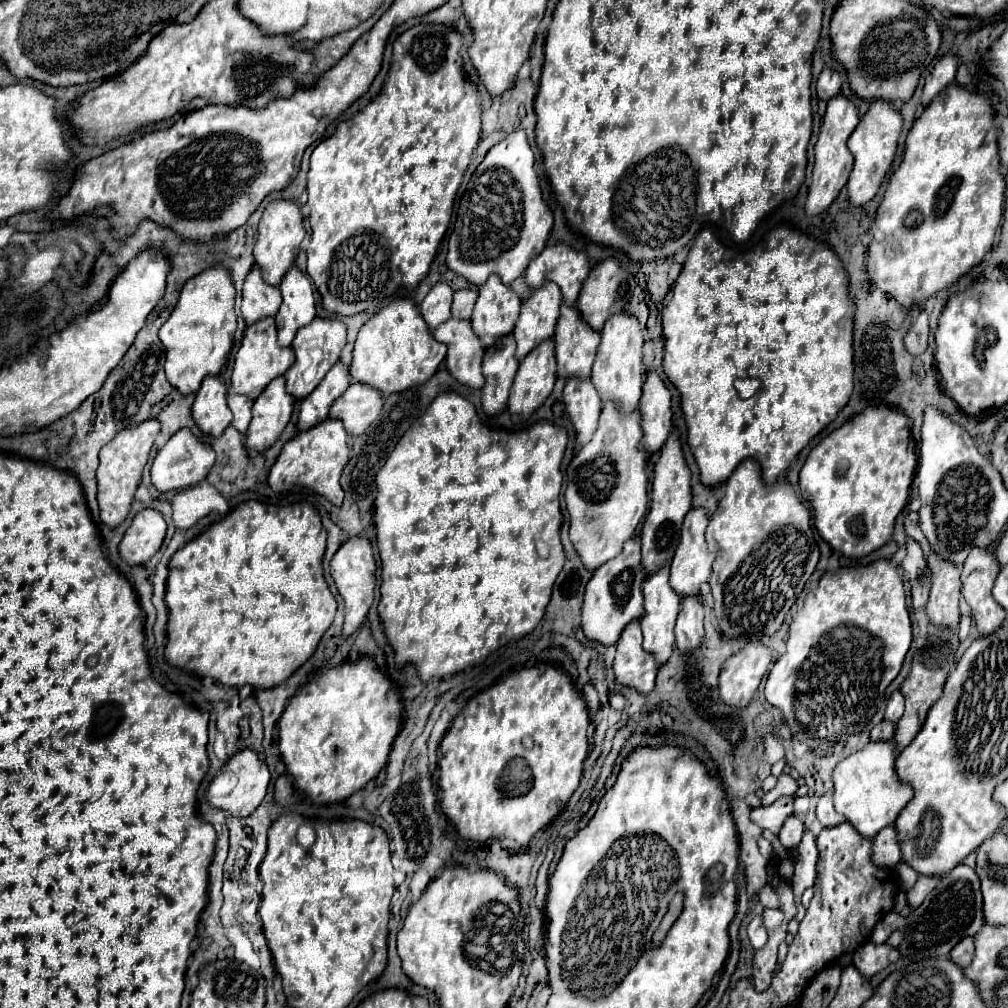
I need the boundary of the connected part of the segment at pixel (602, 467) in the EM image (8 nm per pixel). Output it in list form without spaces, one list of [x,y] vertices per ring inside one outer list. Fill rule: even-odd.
[[[605,403],[599,417],[599,427],[591,443],[579,449],[579,453],[573,457],[573,461],[567,467],[569,483],[565,491],[565,501],[571,517],[569,539],[575,551],[579,553],[581,563],[589,571],[599,569],[603,563],[619,555],[619,551],[623,549],[623,543],[635,535],[639,521],[647,513],[647,455],[637,449],[641,435],[643,433],[639,427],[639,411],[633,411],[631,415],[619,415],[613,403]]]

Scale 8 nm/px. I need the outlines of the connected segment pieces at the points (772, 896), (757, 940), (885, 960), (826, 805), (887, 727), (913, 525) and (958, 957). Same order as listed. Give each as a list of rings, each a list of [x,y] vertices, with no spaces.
[[[765,885],[759,889],[759,901],[765,905],[765,907],[773,907],[777,909],[779,907],[779,899],[777,899],[777,893],[773,891],[771,885]]]
[[[757,915],[757,917],[749,923],[747,935],[749,935],[749,941],[751,941],[753,949],[761,949],[761,947],[767,943],[767,931],[765,931],[765,925],[763,925],[761,915]]]
[[[865,943],[863,947],[859,947],[859,951],[853,953],[853,965],[859,969],[859,973],[865,979],[871,979],[873,975],[877,975],[881,969],[895,963],[897,959],[899,959],[899,951],[895,951],[885,943],[875,945],[873,949],[869,949],[869,943]]]
[[[823,795],[819,799],[819,805],[817,805],[817,819],[821,823],[821,827],[835,827],[835,825],[841,825],[845,819],[843,815],[839,815],[835,809],[833,809],[833,795]]]
[[[881,721],[871,729],[871,741],[891,741],[895,735],[895,725]]]
[[[907,513],[905,515],[905,519],[903,519],[903,525],[905,525],[905,531],[907,531],[907,535],[911,535],[913,539],[925,539],[923,537],[923,531],[921,531],[921,527],[919,527],[919,519],[917,519],[919,515],[917,513]]]
[[[961,939],[961,941],[953,947],[953,951],[949,953],[949,959],[951,959],[955,965],[959,965],[961,969],[965,969],[965,967],[973,961],[973,953],[975,953],[975,943],[973,943],[973,939]]]

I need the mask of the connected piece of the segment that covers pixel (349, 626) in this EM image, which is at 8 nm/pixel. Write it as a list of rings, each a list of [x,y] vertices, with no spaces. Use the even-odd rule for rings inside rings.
[[[355,537],[355,539],[345,541],[331,561],[331,577],[337,585],[337,591],[343,597],[343,605],[345,605],[345,623],[343,623],[343,633],[341,633],[343,639],[357,633],[359,627],[367,619],[369,607],[375,597],[375,583],[377,583],[375,571],[377,571],[377,565],[373,559],[373,549],[365,537]]]

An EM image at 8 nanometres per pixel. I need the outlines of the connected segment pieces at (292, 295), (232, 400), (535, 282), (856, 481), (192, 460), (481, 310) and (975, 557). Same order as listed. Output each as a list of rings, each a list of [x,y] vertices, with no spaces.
[[[291,267],[281,285],[283,303],[275,317],[277,331],[279,331],[279,345],[289,347],[297,329],[309,325],[315,317],[315,297],[313,287],[307,275],[303,275],[297,267]]]
[[[229,393],[227,395],[227,405],[233,413],[233,421],[231,425],[239,431],[239,433],[245,433],[249,423],[251,423],[251,407],[253,407],[253,401],[247,399],[245,395],[237,395],[237,393]]]
[[[567,245],[545,247],[541,255],[529,263],[525,281],[529,289],[539,289],[539,285],[543,285],[545,281],[557,283],[563,293],[563,303],[571,307],[575,305],[589,271],[591,265],[585,253],[579,253]]]
[[[871,407],[811,449],[799,473],[799,487],[815,513],[821,539],[843,557],[861,559],[891,539],[895,519],[909,501],[915,469],[911,419],[893,407]]]
[[[181,429],[167,441],[165,447],[159,449],[159,453],[151,465],[151,483],[161,493],[185,489],[185,487],[201,483],[207,477],[207,473],[211,471],[213,463],[215,463],[215,453],[211,451],[211,447],[203,445],[189,429]]]
[[[491,275],[485,285],[479,287],[479,299],[473,309],[471,325],[481,339],[483,349],[493,347],[501,337],[513,333],[519,317],[521,301],[515,291],[501,283],[497,275]]]
[[[975,549],[967,557],[961,573],[963,597],[971,607],[979,635],[995,633],[1005,621],[1005,611],[993,599],[991,589],[999,573],[999,563],[987,549]]]

